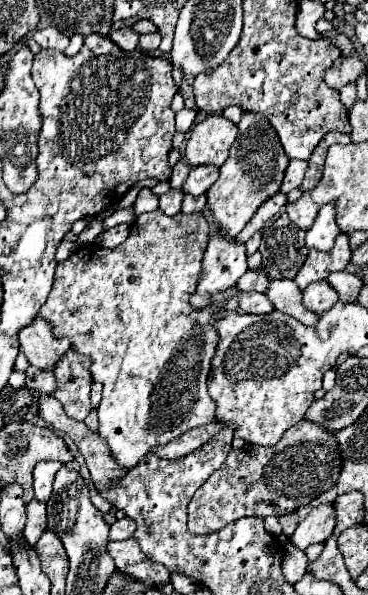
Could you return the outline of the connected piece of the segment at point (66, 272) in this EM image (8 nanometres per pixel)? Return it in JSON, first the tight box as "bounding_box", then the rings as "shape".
{"bounding_box":[37,210,237,470],"shape":[[[155,210],[141,214],[131,224],[129,238],[117,248],[103,248],[99,244],[81,246],[67,260],[59,262],[53,290],[37,314],[51,324],[55,338],[69,338],[77,354],[91,358],[91,378],[103,384],[103,398],[97,408],[99,436],[107,442],[113,460],[125,470],[135,468],[153,446],[215,420],[215,404],[207,392],[207,376],[217,348],[217,332],[209,326],[209,312],[221,310],[221,302],[235,296],[237,288],[233,286],[233,292],[211,296],[215,302],[211,308],[193,310],[189,306],[207,240],[209,224],[203,212],[165,216],[161,210]]]}

